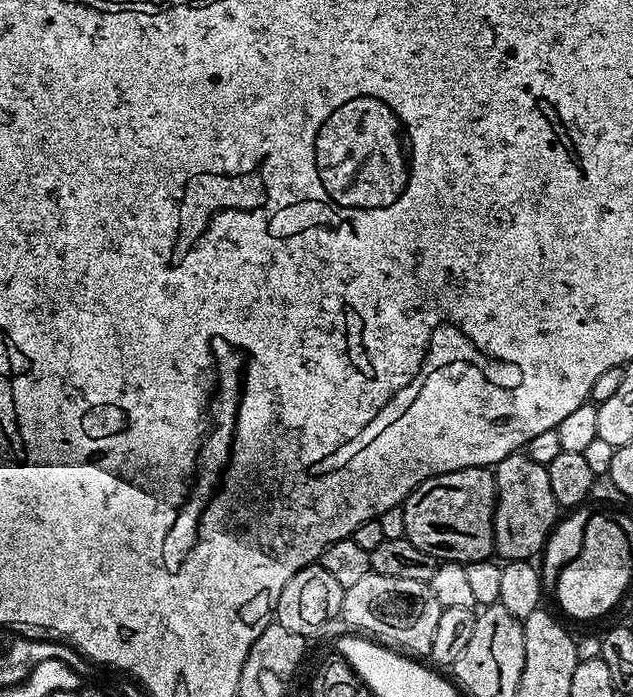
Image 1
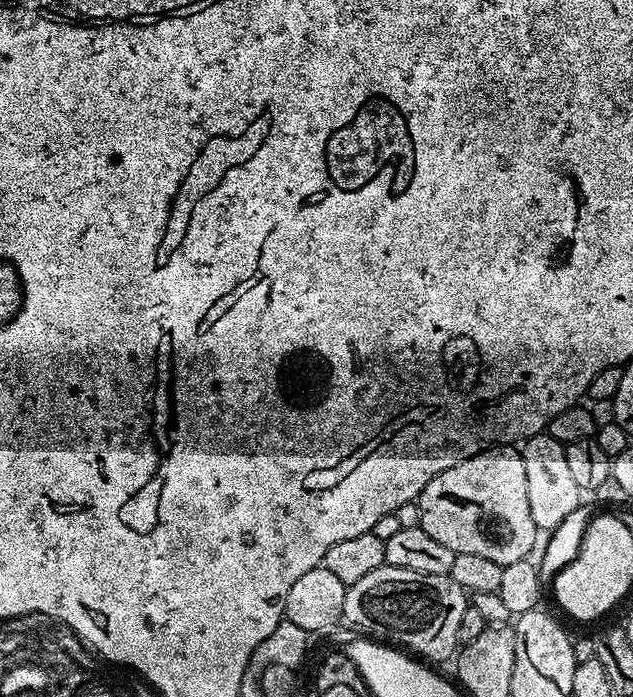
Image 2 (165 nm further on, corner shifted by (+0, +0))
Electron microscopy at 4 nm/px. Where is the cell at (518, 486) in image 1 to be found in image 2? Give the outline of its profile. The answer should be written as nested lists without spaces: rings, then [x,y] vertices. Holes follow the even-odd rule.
[[[551,434],[529,436],[523,444],[524,448],[521,447],[519,453],[522,462],[526,462],[526,494],[530,498],[530,514],[537,529],[541,533],[549,534],[568,514],[581,507],[582,493],[566,466],[564,444],[555,436]]]

